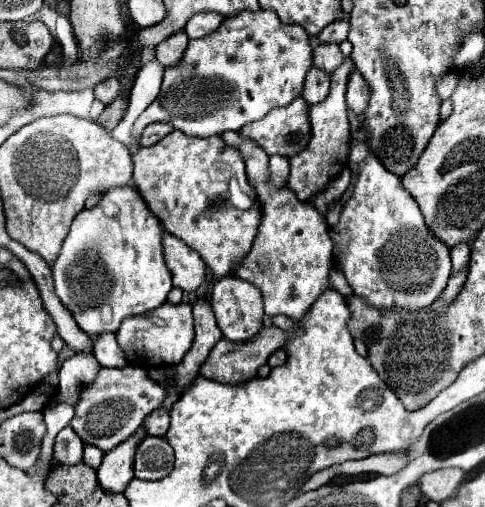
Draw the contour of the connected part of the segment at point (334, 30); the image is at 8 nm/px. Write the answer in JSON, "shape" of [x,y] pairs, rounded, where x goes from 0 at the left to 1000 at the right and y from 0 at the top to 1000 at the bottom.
{"shape":[[[685,43],[676,47],[676,55],[664,59],[664,67],[656,71],[656,83],[709,83],[718,75],[722,63],[722,43]]]}

